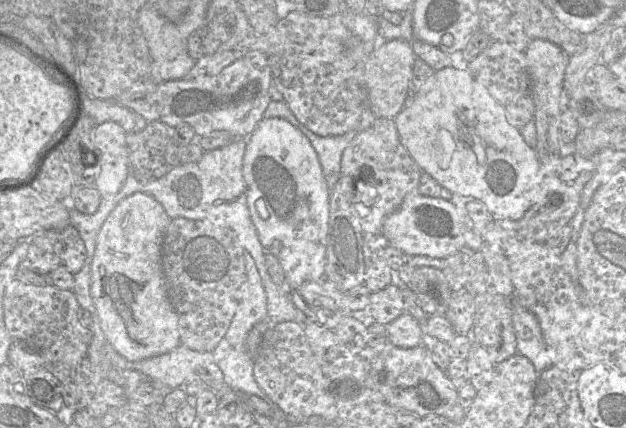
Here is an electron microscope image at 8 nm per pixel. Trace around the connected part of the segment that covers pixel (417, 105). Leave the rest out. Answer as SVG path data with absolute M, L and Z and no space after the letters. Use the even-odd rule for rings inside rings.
M450 66L436 71L424 84L422 89L417 94L412 95L407 101L403 110L395 118L395 123L401 143L423 172L433 177L441 186L449 190L452 194L463 196L465 198L474 198L483 202L494 218L520 220L524 213L536 202L540 186L540 161L535 148L530 147L526 143L520 133L520 129L509 123L507 119L507 111L503 105L491 96L485 86L474 79L468 69L458 70Z

